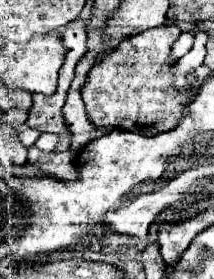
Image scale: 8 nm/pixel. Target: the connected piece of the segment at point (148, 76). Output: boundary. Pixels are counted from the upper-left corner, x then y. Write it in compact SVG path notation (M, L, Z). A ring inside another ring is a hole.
M168 24L128 36L118 46L118 52L112 52L102 64L98 64L98 68L88 72L86 84L82 86L82 100L88 120L96 128L122 128L142 136L154 136L172 130L178 124L196 84L196 76L192 76L192 86L186 92L174 92L174 88L170 88L170 66L166 60L178 34L180 28Z

